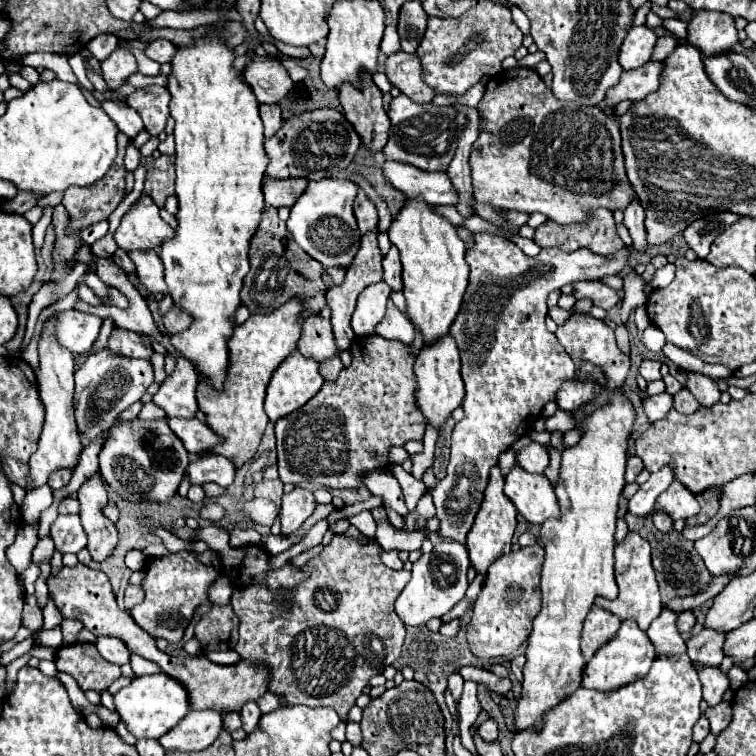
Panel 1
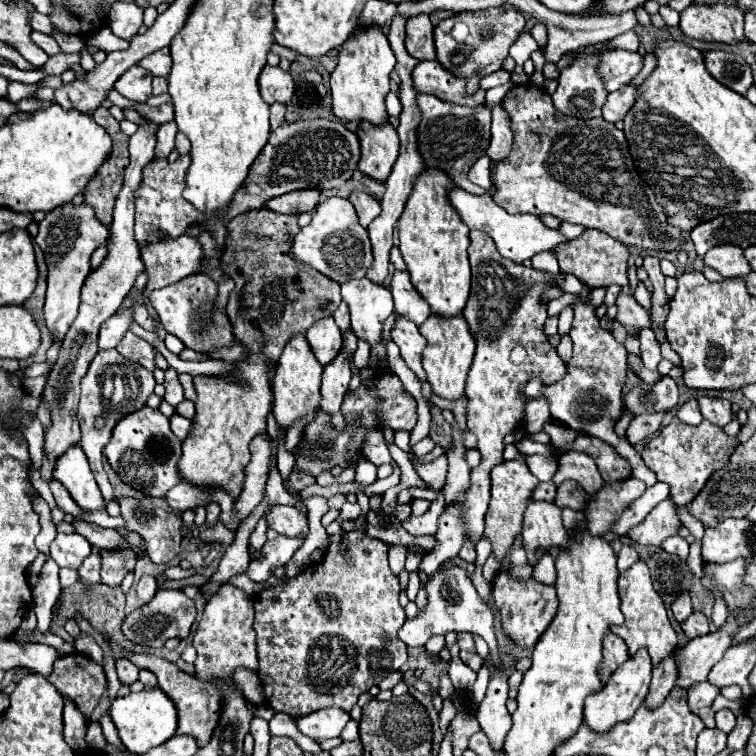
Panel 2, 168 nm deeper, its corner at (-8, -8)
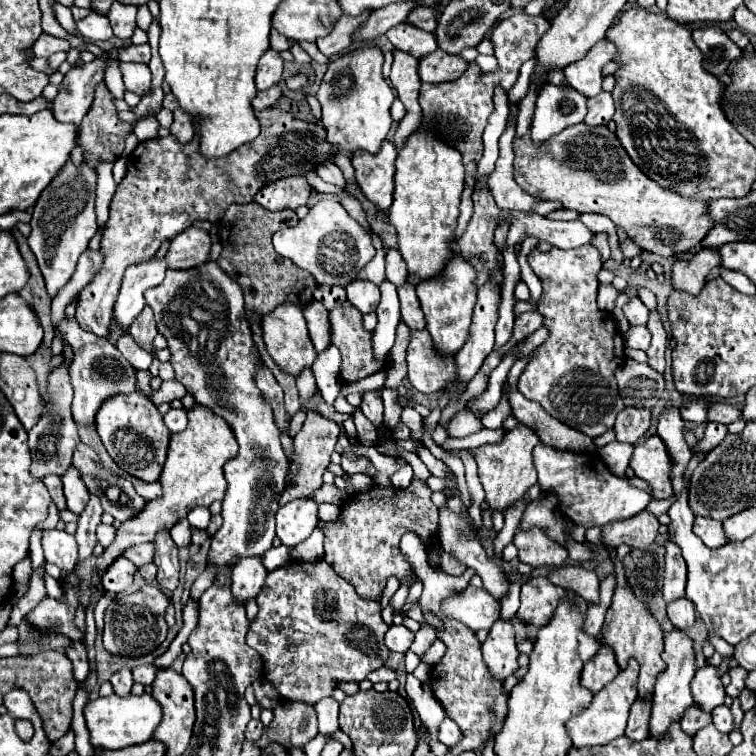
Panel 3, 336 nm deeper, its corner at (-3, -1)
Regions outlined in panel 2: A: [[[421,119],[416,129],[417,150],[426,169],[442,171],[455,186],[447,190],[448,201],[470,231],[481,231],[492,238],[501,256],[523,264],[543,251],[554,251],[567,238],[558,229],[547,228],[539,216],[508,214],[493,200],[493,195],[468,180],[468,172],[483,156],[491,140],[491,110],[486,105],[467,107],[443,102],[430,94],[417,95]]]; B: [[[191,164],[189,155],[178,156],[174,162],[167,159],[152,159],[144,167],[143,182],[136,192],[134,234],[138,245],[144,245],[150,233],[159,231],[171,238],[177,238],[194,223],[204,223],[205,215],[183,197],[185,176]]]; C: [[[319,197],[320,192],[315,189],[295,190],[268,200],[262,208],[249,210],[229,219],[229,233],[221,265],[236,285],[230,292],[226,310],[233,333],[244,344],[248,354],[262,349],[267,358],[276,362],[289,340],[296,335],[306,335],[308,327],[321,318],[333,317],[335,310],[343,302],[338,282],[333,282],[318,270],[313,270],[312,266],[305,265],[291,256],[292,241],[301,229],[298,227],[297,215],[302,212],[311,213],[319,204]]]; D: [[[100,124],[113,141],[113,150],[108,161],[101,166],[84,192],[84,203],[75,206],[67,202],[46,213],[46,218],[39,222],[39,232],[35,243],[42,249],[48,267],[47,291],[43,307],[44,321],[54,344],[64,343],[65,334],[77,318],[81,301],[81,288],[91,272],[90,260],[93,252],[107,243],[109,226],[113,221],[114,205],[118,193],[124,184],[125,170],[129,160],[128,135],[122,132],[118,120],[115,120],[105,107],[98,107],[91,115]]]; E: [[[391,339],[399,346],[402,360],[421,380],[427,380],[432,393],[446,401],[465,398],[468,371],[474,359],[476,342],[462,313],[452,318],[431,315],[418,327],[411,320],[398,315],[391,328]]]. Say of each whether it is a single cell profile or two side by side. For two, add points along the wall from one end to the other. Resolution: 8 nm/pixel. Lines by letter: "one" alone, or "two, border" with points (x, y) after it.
A: two, border (455, 186), (459, 185), (472, 193), (481, 194), (485, 192)
B: one
C: two, border (263, 206), (277, 212), (296, 215)
D: two, border (84, 203), (93, 210), (95, 217), (108, 227)
E: two, border (419, 327), (419, 332), (426, 340), (421, 358), (426, 379)

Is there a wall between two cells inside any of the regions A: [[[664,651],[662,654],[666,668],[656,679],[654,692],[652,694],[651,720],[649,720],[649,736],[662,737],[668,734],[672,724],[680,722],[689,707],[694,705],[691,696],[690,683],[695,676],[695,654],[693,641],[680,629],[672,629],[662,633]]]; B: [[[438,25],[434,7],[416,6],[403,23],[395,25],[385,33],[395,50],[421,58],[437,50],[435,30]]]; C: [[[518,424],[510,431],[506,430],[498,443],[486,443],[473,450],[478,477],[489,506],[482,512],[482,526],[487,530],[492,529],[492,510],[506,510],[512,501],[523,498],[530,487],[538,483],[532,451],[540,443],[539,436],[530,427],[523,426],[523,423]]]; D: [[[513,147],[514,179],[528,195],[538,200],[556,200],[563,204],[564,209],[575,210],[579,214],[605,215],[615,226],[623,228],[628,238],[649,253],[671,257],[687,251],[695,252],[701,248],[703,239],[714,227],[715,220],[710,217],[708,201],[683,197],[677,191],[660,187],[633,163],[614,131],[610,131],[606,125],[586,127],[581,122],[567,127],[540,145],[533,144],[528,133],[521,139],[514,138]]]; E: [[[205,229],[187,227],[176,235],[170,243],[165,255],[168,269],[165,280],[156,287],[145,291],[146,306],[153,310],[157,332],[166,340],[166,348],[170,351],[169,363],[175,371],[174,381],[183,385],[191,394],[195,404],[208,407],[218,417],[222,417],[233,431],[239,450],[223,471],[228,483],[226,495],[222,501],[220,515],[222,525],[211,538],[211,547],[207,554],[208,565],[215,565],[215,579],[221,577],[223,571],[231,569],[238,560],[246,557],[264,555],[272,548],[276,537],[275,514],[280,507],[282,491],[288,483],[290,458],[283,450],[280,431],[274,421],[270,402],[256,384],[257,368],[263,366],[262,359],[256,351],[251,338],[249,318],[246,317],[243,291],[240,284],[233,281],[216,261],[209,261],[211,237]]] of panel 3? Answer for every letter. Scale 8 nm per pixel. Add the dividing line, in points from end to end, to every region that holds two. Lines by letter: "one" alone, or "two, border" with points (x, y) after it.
A: one
B: two, border (403, 22), (418, 28), (433, 33)
C: one
D: one
E: two, border (208, 260), (190, 268), (168, 268)

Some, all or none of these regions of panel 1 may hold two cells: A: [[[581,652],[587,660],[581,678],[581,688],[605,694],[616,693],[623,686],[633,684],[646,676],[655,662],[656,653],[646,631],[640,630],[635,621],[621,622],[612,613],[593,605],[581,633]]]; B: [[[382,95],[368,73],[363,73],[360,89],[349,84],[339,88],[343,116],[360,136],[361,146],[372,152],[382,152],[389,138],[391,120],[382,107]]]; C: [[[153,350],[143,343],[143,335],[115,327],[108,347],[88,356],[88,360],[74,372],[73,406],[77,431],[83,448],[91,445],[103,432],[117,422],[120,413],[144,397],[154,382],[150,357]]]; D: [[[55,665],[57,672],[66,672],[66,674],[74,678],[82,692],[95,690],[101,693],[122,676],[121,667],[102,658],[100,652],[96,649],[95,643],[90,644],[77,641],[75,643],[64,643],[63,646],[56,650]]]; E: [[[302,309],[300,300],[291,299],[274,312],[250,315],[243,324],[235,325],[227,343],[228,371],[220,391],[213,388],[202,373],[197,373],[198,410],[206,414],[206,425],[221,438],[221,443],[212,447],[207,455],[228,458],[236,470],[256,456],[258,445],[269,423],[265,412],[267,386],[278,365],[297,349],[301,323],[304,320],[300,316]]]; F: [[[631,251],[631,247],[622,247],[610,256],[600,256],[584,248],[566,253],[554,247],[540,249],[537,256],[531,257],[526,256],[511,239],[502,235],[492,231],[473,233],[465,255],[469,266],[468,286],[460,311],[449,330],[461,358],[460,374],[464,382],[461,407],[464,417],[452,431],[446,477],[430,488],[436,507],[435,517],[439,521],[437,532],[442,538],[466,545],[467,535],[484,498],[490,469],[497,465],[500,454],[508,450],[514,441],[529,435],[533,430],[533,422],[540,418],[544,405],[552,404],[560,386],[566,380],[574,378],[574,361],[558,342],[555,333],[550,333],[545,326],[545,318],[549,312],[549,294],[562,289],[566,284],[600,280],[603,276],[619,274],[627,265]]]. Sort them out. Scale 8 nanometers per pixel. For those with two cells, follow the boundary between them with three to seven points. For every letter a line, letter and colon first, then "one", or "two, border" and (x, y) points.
A: two, border (621, 622), (615, 635), (587, 661)
B: one
C: two, border (107, 347), (122, 355), (146, 357), (149, 359)
D: one
E: one
F: one

